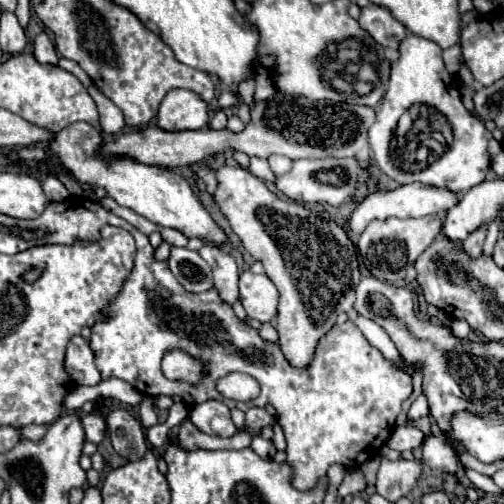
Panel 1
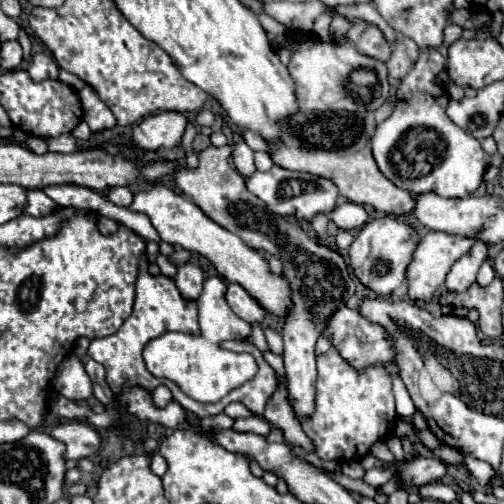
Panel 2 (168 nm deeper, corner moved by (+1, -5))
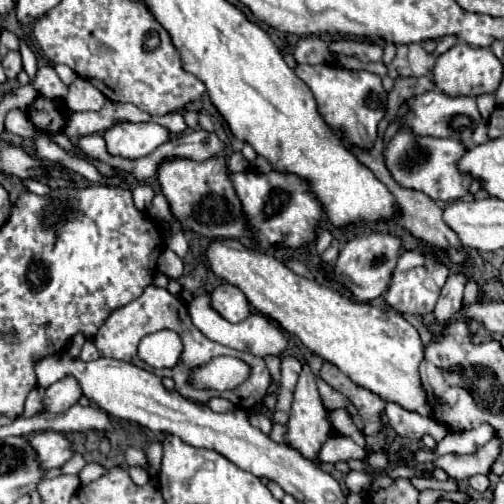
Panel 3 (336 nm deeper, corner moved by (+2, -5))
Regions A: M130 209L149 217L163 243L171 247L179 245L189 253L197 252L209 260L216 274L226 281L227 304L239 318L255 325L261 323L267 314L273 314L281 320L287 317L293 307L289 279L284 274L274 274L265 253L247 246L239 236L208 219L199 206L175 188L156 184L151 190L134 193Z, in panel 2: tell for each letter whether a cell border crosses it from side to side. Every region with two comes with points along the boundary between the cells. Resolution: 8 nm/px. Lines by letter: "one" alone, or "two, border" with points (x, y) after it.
A: two, border (227, 283), (238, 283), (268, 313)

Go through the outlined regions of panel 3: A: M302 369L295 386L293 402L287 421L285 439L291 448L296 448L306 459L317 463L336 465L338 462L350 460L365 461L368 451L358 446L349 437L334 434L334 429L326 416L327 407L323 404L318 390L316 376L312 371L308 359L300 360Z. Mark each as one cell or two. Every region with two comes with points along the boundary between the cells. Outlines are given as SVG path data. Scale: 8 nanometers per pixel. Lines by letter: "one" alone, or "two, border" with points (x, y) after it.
A: two, border (333, 434), (321, 444), (314, 458), (315, 460)

